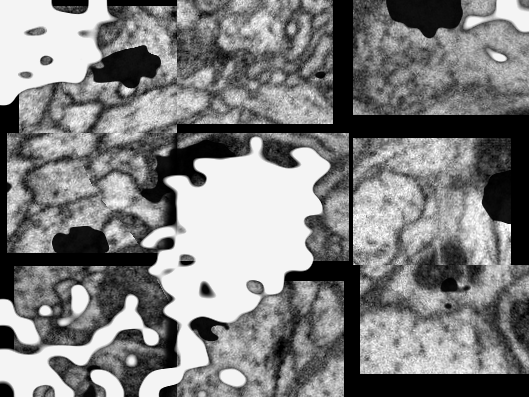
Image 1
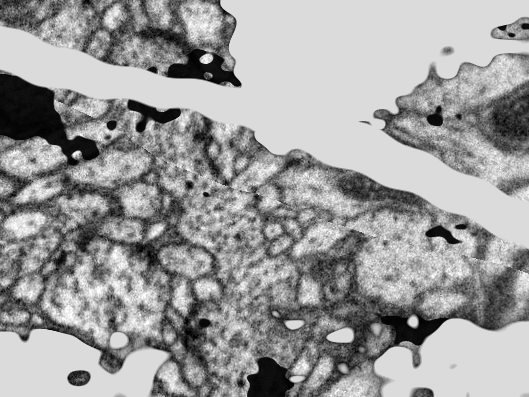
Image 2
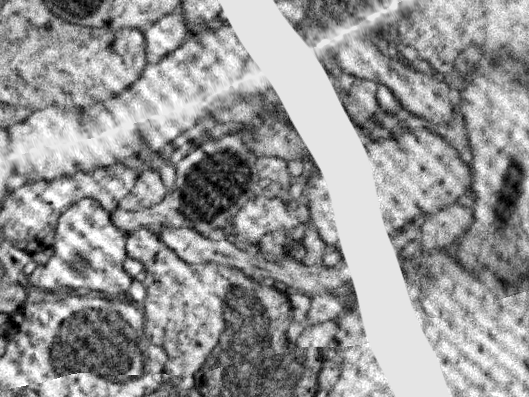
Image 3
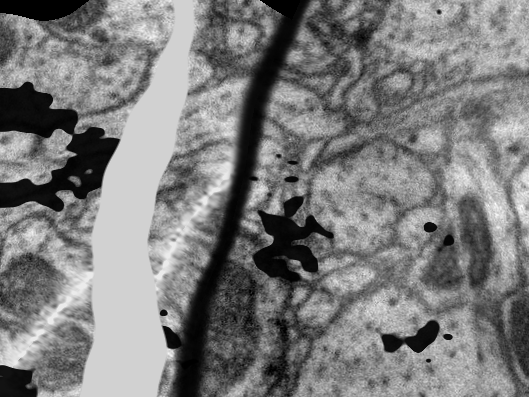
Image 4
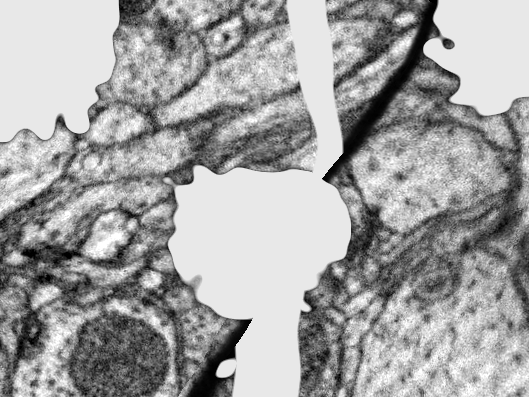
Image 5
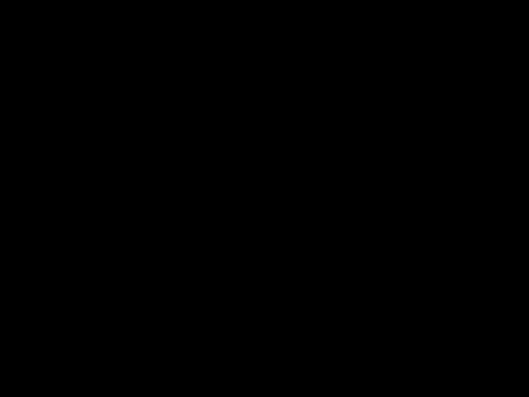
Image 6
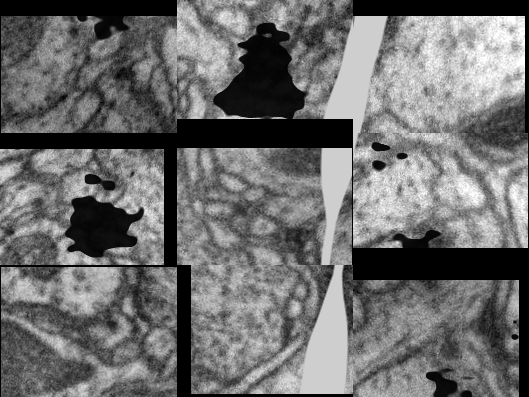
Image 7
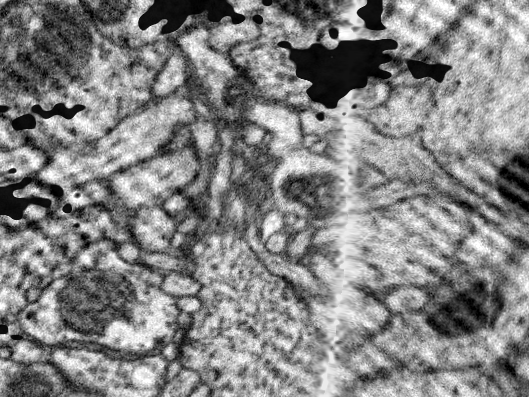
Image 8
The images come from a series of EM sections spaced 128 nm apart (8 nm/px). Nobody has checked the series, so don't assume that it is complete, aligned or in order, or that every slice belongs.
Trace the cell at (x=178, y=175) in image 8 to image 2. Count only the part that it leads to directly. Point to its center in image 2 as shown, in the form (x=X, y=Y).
(x=116, y=166)

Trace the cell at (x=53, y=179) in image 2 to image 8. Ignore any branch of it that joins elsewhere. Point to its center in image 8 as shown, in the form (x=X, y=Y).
(x=93, y=195)

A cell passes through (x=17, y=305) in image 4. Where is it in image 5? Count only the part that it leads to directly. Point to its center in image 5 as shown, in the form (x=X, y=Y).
(x=112, y=230)

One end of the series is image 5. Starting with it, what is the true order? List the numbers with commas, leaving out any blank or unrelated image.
5, 3, 4, 1, 8, 7, 2

